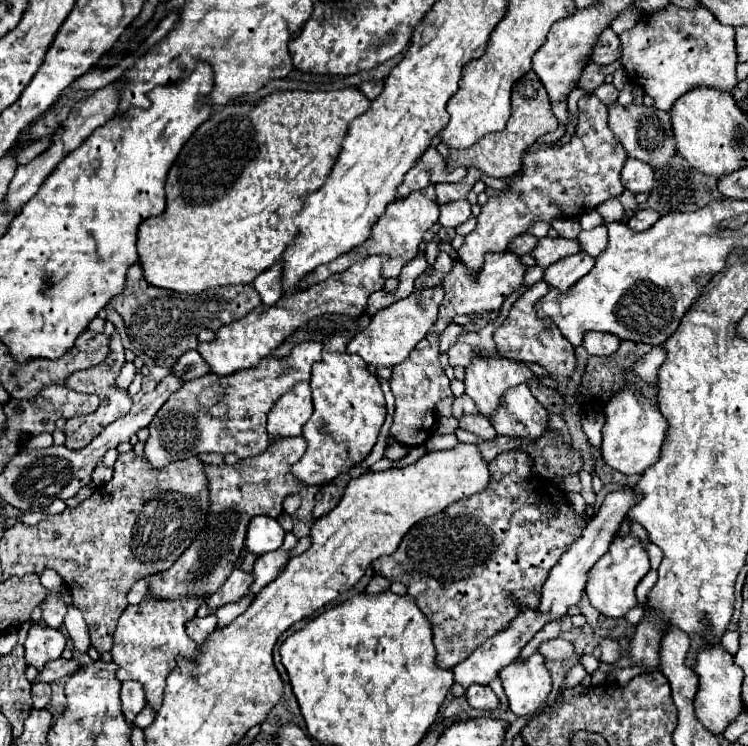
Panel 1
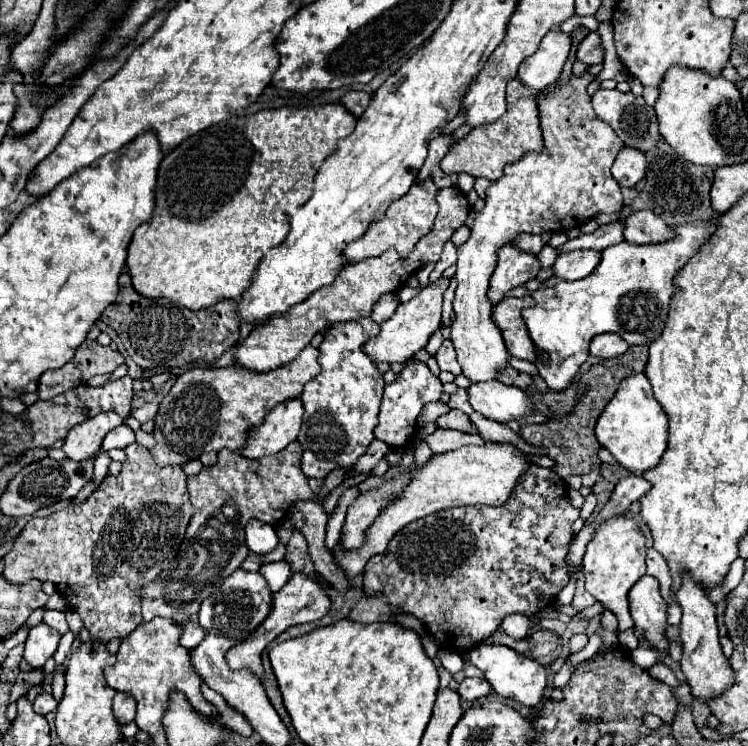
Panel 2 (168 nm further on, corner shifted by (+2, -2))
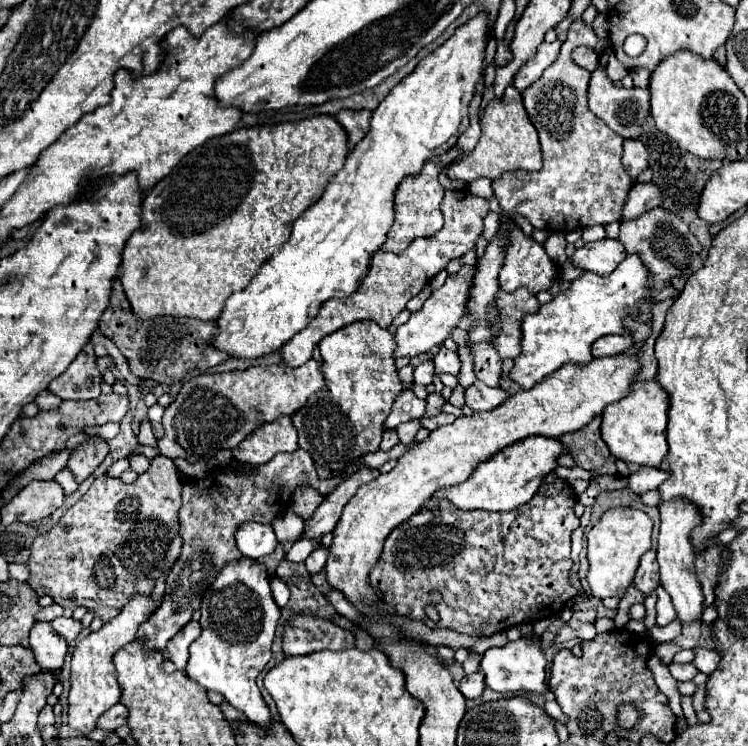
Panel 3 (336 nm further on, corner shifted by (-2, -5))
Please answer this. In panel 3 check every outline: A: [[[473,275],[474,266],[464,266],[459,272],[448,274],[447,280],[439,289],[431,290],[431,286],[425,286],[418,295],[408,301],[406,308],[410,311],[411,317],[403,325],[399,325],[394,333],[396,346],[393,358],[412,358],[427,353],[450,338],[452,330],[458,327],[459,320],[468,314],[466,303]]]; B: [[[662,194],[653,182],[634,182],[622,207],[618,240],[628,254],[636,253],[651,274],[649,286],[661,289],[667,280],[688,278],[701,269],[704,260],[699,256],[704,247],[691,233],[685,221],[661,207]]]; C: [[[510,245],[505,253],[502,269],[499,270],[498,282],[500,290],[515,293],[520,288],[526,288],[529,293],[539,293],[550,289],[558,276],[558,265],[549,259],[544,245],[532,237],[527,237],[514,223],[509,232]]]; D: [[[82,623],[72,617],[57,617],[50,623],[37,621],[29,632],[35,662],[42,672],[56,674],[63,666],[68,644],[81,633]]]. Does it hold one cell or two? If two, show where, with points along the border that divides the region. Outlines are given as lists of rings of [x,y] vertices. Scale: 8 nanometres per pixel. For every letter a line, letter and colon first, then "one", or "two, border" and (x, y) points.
A: two, border (432, 290), (420, 307), (411, 313)
B: two, border (660, 206), (651, 208), (639, 216), (621, 222)
C: one
D: two, border (50, 623), (50, 626), (68, 643)

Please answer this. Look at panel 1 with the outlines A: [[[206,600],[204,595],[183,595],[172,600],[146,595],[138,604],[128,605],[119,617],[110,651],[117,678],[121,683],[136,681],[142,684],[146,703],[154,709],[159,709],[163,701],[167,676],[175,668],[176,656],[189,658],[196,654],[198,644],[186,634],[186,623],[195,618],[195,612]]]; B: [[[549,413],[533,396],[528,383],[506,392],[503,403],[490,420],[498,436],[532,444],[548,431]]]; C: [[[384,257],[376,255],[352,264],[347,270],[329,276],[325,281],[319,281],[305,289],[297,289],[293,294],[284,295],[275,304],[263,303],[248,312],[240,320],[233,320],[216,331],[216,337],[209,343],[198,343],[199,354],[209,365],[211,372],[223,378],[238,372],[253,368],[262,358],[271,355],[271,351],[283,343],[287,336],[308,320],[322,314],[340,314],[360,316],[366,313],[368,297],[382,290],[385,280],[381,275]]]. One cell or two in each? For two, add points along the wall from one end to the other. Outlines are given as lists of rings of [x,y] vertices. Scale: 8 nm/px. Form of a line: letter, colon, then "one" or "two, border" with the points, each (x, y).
A: one
B: one
C: one

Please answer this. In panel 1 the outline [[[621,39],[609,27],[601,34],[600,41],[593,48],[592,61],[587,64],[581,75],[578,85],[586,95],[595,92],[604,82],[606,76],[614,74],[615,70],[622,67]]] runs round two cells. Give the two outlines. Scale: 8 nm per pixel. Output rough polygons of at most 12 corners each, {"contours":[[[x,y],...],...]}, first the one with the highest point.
{"contours":[[[609,27],[593,48],[592,62],[615,63],[622,55],[621,39]],[[590,61],[578,85],[586,95],[595,92],[622,61],[601,66]]]}

